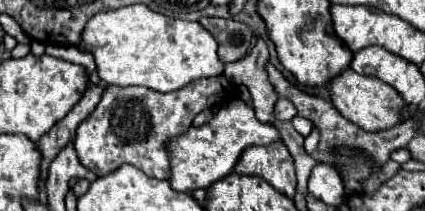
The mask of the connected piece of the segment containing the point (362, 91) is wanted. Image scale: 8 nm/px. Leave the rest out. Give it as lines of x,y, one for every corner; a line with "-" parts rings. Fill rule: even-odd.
344,69
340,75
330,79
328,89
330,89
330,99
334,109
338,109
340,115
344,115
348,121
356,123
364,131
380,131
400,123
400,117
402,117
400,109
404,107
402,97
388,83
376,77
366,77
352,69

